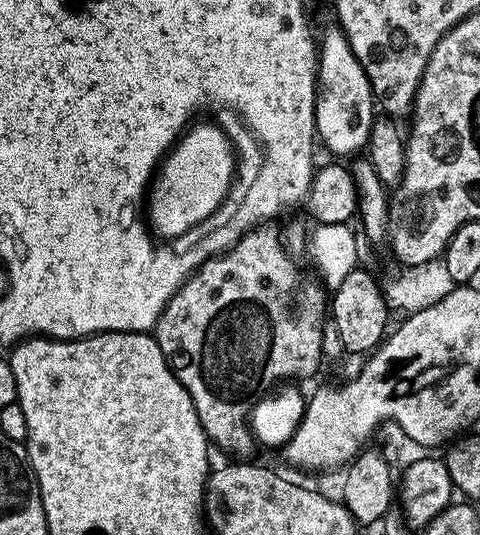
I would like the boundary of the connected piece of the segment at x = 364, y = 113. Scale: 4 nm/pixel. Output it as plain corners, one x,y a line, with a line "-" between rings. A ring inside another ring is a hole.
331,25
318,39
318,86
316,88
316,134
321,144
325,143
336,155
355,156
363,152
368,145
372,120
377,118
378,107
374,102
372,86
358,61
354,57
354,49
350,49
350,41
339,26

